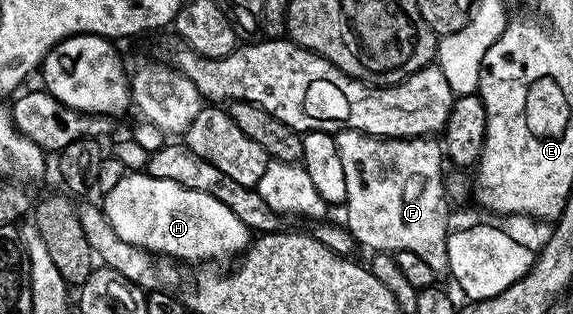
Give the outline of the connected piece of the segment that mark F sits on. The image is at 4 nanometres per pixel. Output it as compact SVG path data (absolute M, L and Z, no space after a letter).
M343 129L334 134L334 139L341 155L341 168L345 171L345 228L356 242L370 251L380 247L413 251L421 255L429 267L433 267L436 275L446 274L449 194L443 177L445 154L442 144L431 137L370 137L367 133L358 133L352 129Z

